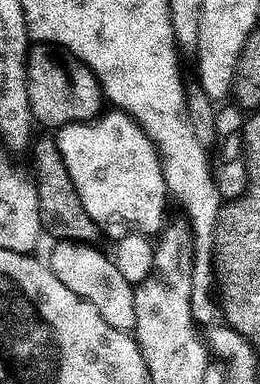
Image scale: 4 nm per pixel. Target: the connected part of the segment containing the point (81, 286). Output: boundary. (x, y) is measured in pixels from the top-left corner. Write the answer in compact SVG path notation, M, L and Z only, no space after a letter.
M60 242L55 246L57 248L52 252L50 267L58 282L74 290L74 294L78 294L78 298L82 298L85 304L94 306L105 322L114 326L114 330L131 333L136 327L136 288L119 273L115 259L111 255L103 256L99 247L87 243Z

